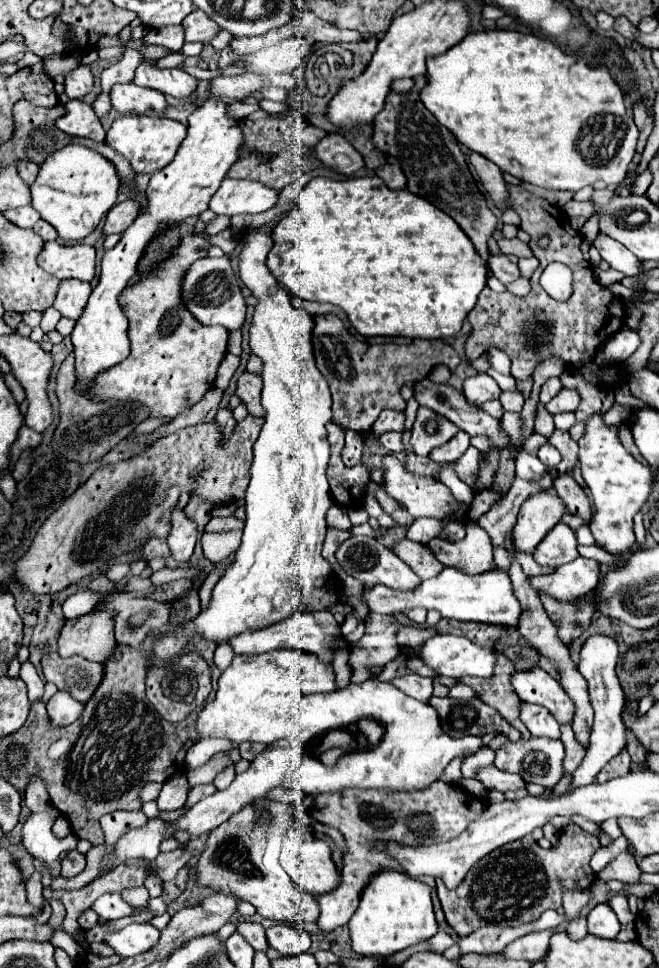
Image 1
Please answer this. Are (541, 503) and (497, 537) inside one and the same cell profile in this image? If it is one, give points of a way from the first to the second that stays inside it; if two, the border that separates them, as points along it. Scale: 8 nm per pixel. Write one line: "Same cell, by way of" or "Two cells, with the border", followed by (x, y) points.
Two cells, with the border (509, 535), (513, 525), (516, 523), (521, 505), (530, 496), (552, 490)

